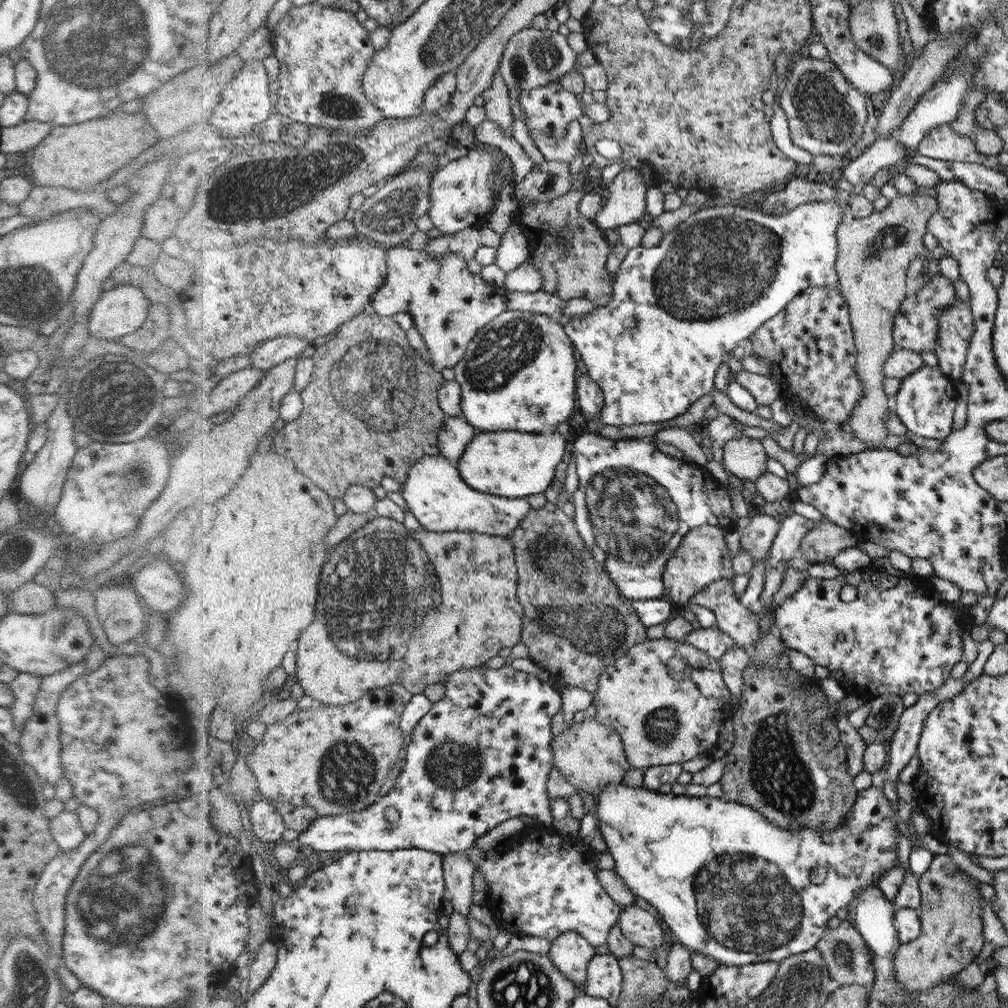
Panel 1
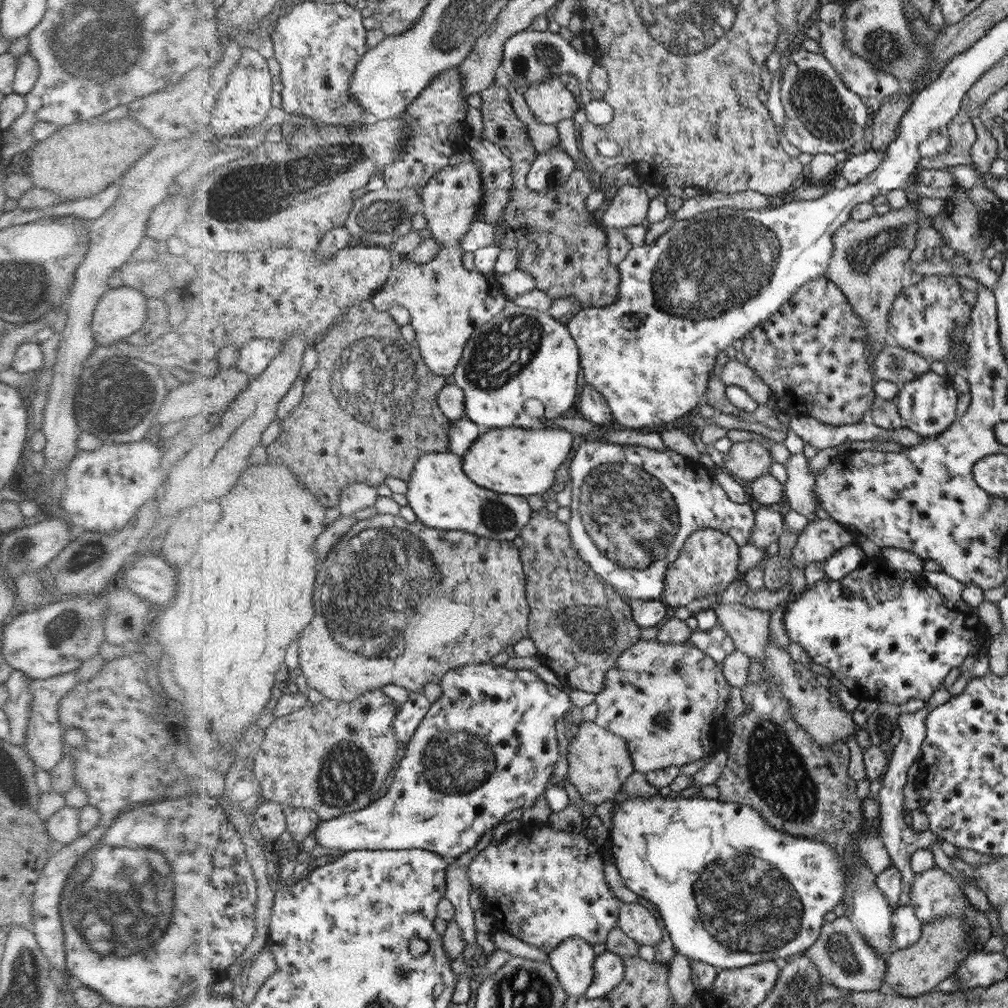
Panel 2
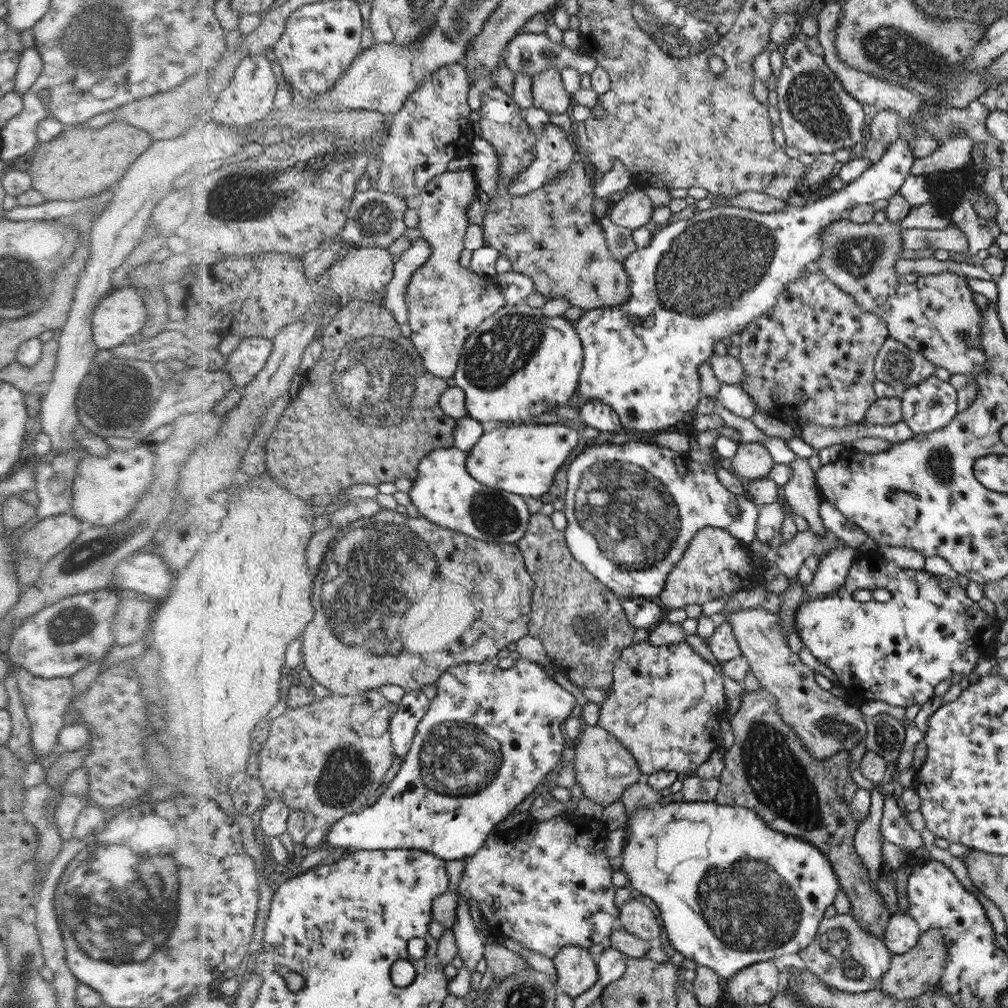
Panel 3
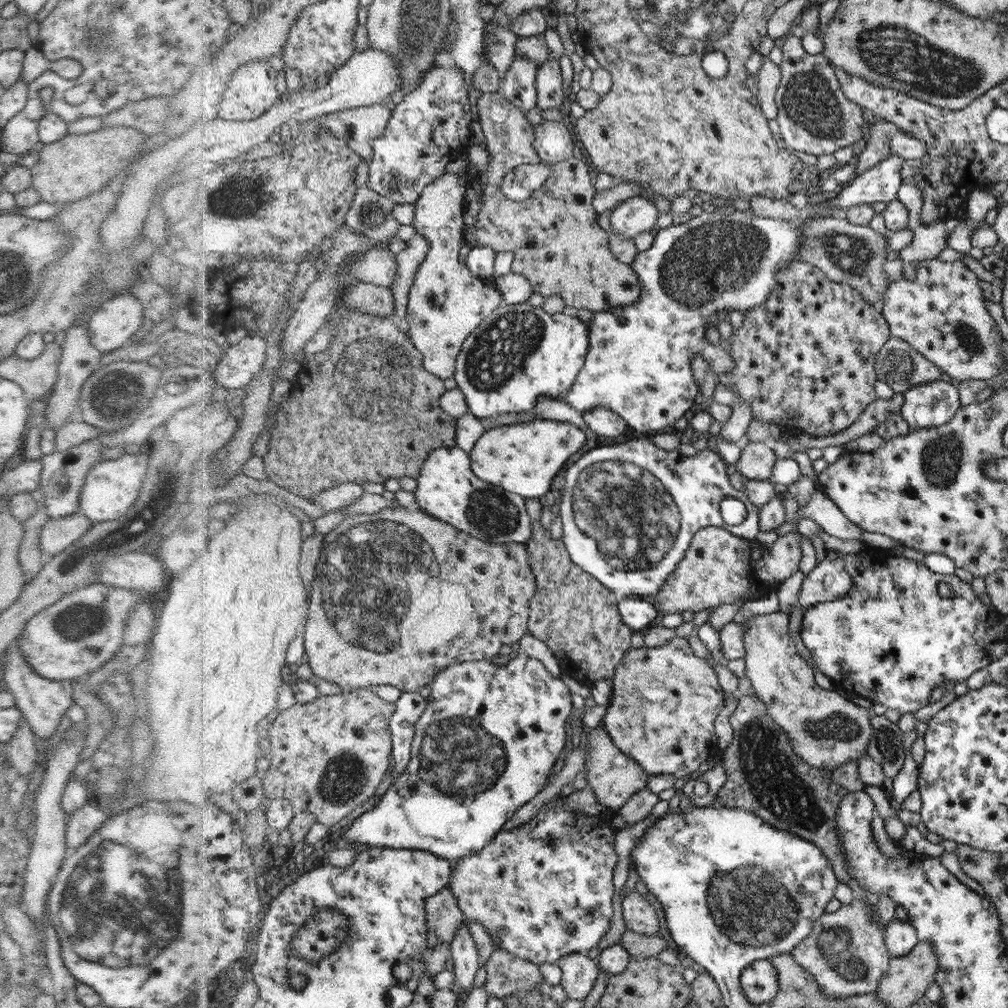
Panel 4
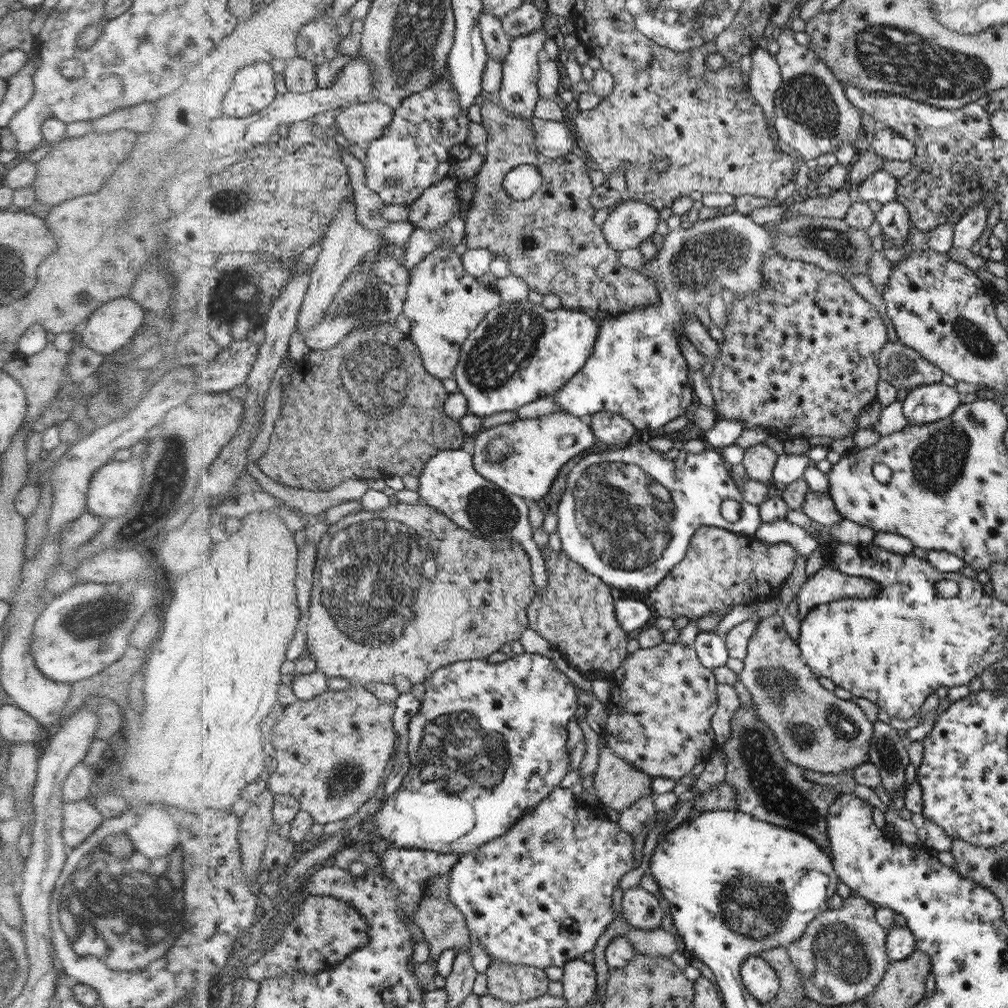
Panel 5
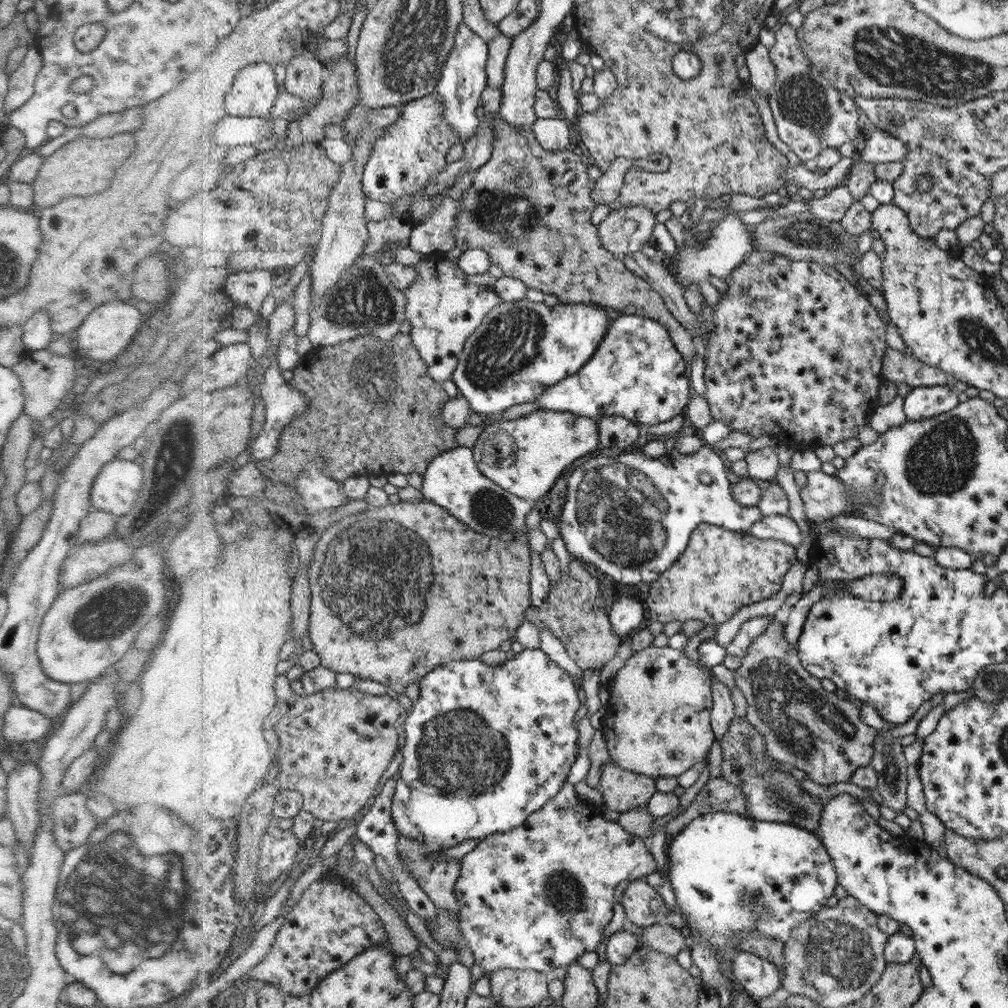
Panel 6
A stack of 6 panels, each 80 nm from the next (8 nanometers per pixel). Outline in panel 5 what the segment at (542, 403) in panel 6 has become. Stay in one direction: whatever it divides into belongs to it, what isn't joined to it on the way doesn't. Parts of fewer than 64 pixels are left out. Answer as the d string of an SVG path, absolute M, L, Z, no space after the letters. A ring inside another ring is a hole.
M734 211L733 214L728 214L728 216L716 216L715 218L710 218L708 220L697 221L694 226L690 228L678 228L678 230L669 231L660 248L657 249L656 254L650 259L646 260L644 265L644 270L646 270L648 276L653 278L653 282L657 287L658 295L660 295L660 302L650 306L650 308L636 308L636 310L630 310L630 312L609 314L602 321L599 322L600 331L598 331L598 336L596 342L594 343L594 348L592 354L586 359L585 366L582 367L581 371L578 371L578 376L573 376L565 384L561 390L557 391L557 394L553 394L552 398L556 404L561 406L562 412L568 412L570 415L577 417L587 418L593 415L595 412L600 412L601 410L607 410L619 415L622 415L626 420L629 420L636 429L638 430L656 430L658 428L663 428L668 422L672 422L674 418L678 418L680 414L684 414L684 410L692 404L692 386L690 386L690 380L688 380L688 367L686 366L686 359L682 352L682 344L679 341L679 336L685 334L685 324L683 323L683 312L688 311L688 313L694 313L698 308L698 305L708 307L710 303L710 297L714 295L721 295L724 289L728 289L738 297L738 295L744 295L744 297L750 297L752 293L758 293L762 290L763 285L763 262L771 254L776 252L775 242L772 240L772 234L768 230L769 225L758 226L755 224L748 215L741 215L739 212Z

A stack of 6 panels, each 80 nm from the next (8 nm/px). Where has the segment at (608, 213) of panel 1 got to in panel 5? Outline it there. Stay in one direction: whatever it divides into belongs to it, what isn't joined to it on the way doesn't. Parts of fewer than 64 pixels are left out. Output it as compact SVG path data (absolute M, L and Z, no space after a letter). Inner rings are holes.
M623 201L616 209L608 214L606 221L602 224L602 232L606 240L614 250L625 251L628 249L639 248L639 244L648 240L656 232L660 222L659 210L652 208L646 202Z

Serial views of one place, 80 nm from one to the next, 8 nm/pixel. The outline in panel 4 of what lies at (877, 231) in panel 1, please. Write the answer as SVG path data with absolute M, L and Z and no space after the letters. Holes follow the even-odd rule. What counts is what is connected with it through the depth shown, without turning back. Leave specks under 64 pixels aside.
M830 216L806 220L801 228L801 237L803 243L797 260L817 265L834 281L845 282L858 289L858 293L862 293L870 304L883 303L890 283L885 271L886 256L890 250L888 236L874 232L869 225L851 224L843 216Z

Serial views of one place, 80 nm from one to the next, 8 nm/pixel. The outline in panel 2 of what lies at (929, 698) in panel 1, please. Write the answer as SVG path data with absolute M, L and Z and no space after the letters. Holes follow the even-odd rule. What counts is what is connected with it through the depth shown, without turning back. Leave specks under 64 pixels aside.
M928 706L916 712L906 712L904 708L898 715L898 722L901 730L900 742L893 748L893 753L889 757L888 770L880 778L881 787L877 800L881 810L881 836L885 844L885 849L891 858L891 864L901 872L901 882L904 892L903 902L911 902L911 887L916 880L917 873L912 870L911 856L917 850L930 848L933 842L939 842L939 839L930 829L924 832L918 832L909 827L904 821L906 808L903 803L903 788L907 784L907 773L914 764L914 760L920 758L921 744L926 736L926 723L928 717Z

